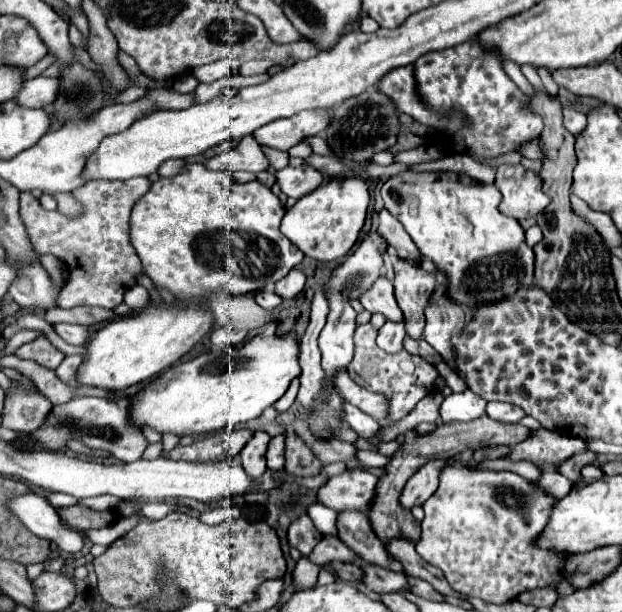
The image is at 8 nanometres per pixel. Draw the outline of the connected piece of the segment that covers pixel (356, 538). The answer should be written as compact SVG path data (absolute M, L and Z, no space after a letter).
M341 511L337 515L337 533L339 539L351 545L355 553L365 561L391 571L403 571L403 565L397 559L391 559L383 543L377 539L367 513Z

